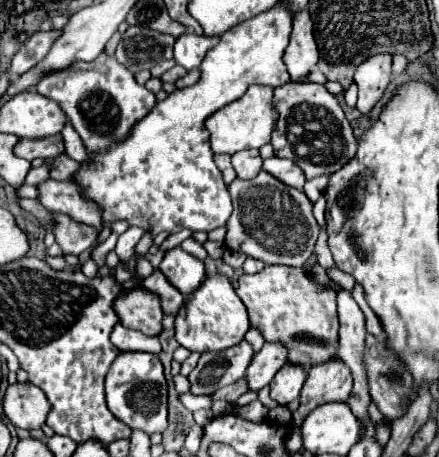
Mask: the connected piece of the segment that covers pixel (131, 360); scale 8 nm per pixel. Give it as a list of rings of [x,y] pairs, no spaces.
[[[122,352],[106,374],[106,402],[108,410],[130,430],[142,430],[148,436],[156,432],[164,434],[164,430],[168,428],[168,386],[160,358],[148,352]]]

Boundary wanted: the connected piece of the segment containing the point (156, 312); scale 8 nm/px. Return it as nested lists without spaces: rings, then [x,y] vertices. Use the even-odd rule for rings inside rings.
[[[134,288],[130,292],[120,294],[114,304],[112,304],[118,320],[122,326],[140,330],[148,336],[158,336],[162,332],[160,320],[162,320],[162,310],[158,298],[144,290],[144,288]]]

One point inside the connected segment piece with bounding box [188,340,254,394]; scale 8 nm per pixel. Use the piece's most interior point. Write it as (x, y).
(214, 369)

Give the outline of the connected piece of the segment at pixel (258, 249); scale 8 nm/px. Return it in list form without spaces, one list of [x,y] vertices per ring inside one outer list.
[[[264,170],[252,180],[236,178],[228,190],[234,212],[226,222],[226,246],[264,264],[304,266],[314,252],[314,242],[320,230],[316,218],[312,216],[312,202],[308,196],[298,188],[286,186]]]

